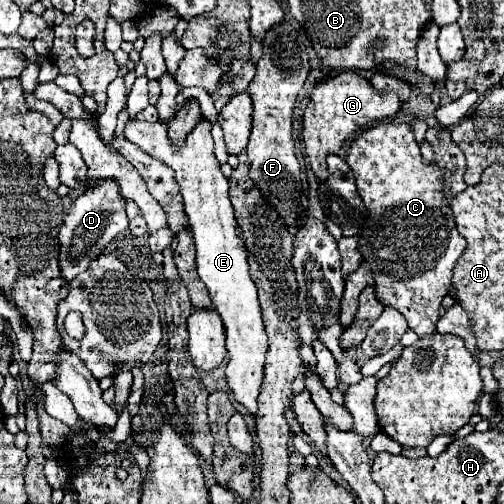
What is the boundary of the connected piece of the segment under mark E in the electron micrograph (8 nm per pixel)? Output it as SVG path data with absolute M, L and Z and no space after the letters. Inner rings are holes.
M206 120L198 122L198 126L186 136L184 144L178 146L168 137L167 126L155 123L157 124L128 121L124 136L136 146L140 146L148 156L162 160L174 170L174 180L180 186L188 224L196 240L198 276L206 284L212 304L216 306L226 328L226 348L230 356L226 366L226 380L230 390L234 392L234 398L242 406L246 406L256 418L258 394L264 380L268 336L262 324L258 292L248 272L246 254L240 246L240 238L236 236L236 220L232 216L234 208L228 194L228 178L220 172L220 164L214 156L210 124Z

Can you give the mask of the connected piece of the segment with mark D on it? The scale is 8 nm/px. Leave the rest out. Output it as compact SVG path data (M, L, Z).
M102 180L94 190L86 190L82 196L78 196L68 216L64 218L64 224L58 234L60 240L58 264L64 280L70 284L70 280L74 280L76 274L84 272L90 266L90 262L96 260L104 252L104 248L126 228L128 218L114 180Z

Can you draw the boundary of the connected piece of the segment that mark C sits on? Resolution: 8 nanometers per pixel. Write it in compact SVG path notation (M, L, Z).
M396 120L380 122L360 134L346 162L370 212L368 226L360 234L360 252L376 276L376 296L386 306L400 310L420 338L436 334L440 302L452 286L452 270L466 248L442 194L438 166L422 162L410 124Z

